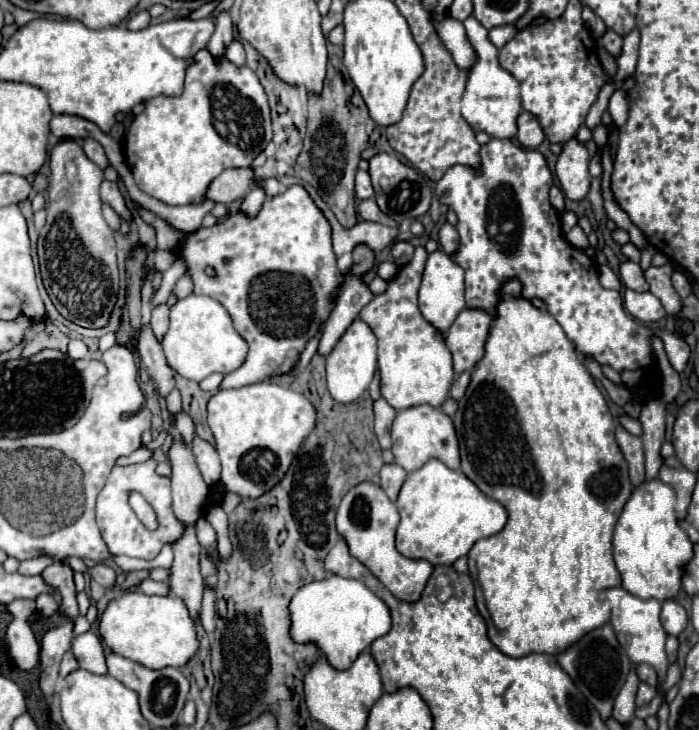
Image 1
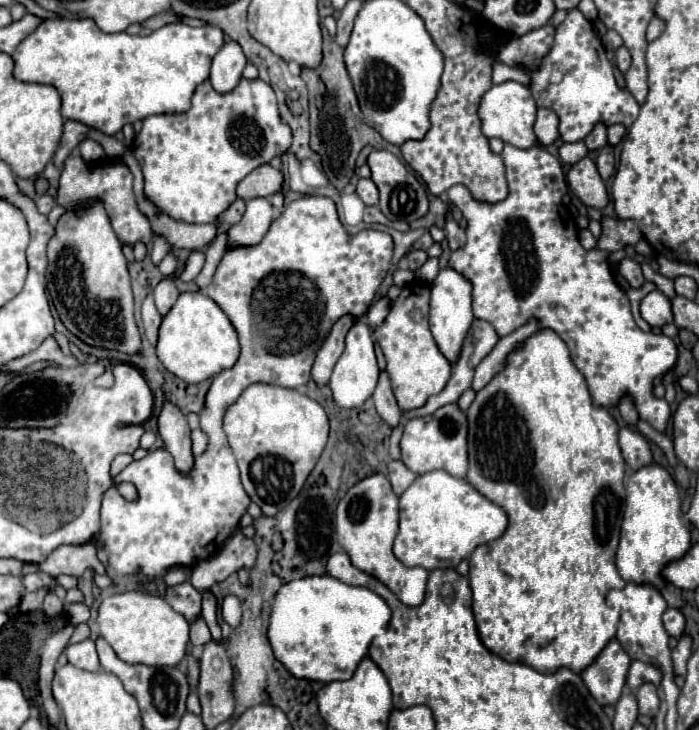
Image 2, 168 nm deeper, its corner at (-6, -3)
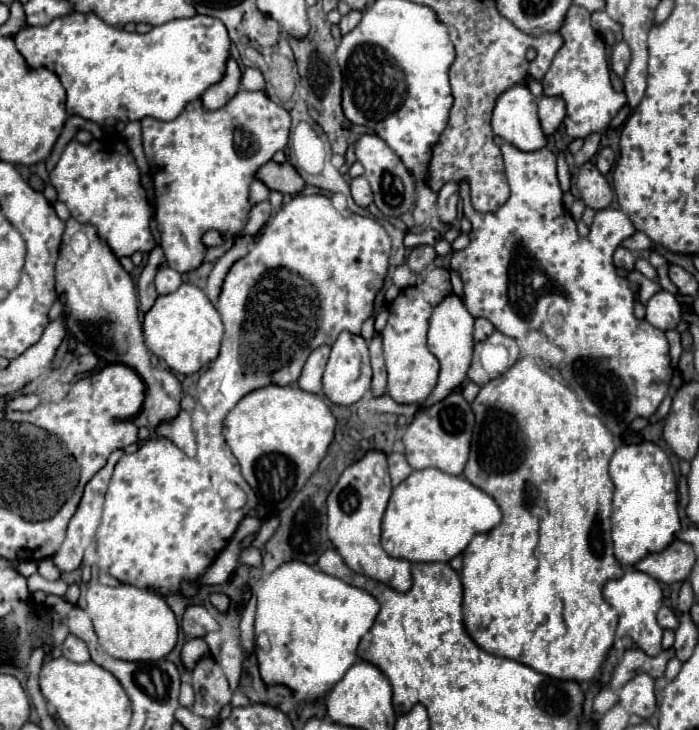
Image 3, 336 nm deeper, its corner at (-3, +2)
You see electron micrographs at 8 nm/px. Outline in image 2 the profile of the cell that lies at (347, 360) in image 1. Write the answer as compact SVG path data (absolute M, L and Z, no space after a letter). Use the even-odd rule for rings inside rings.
M358 320L350 328L350 332L346 336L346 350L340 356L340 360L336 362L334 372L330 376L330 382L328 382L328 386L332 388L334 402L340 408L356 408L356 406L362 406L374 394L374 388L378 384L378 376L380 376L380 370L378 370L378 364L376 364L372 330L370 330L370 326L368 326L366 320Z

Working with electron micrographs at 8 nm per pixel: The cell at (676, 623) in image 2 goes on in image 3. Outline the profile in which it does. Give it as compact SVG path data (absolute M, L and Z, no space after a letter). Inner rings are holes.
M661 607L661 609L659 609L657 621L659 621L659 625L661 625L663 629L673 629L673 631L675 631L677 625L679 625L679 619L677 619L675 611L669 609L669 607Z

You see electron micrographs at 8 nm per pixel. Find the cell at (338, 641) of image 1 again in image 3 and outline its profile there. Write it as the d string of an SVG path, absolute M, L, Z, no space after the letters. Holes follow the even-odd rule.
M287 561L269 573L259 587L255 589L257 597L257 619L255 619L255 635L267 633L271 648L268 651L255 649L259 661L259 673L265 685L285 685L293 691L297 703L309 703L322 698L333 689L337 681L347 673L347 669L357 661L357 645L359 639L371 629L379 603L367 591L347 585L345 581L321 573L319 569L303 563L303 561Z

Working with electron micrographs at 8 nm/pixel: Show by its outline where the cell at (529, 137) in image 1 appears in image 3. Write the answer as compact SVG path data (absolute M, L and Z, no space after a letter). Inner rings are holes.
M543 95L539 101L539 121L543 125L545 135L555 133L555 129L565 119L565 101L561 97L547 97Z

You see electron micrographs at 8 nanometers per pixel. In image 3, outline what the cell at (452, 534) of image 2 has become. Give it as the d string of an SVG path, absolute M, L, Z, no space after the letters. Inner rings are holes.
M439 469L413 471L393 489L383 515L381 545L391 557L407 561L451 561L463 553L473 535L491 531L501 523L501 509L485 491L477 489L465 477L449 475Z

